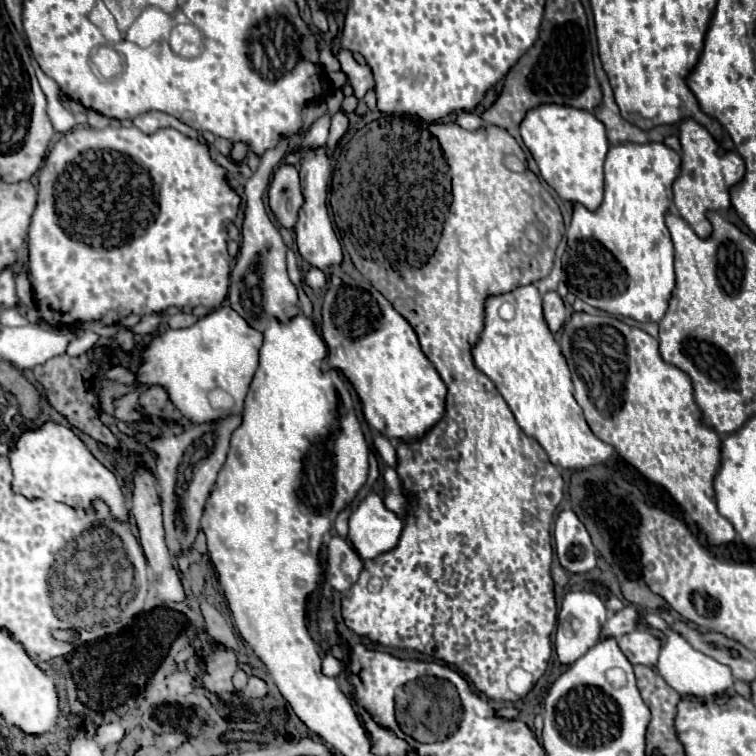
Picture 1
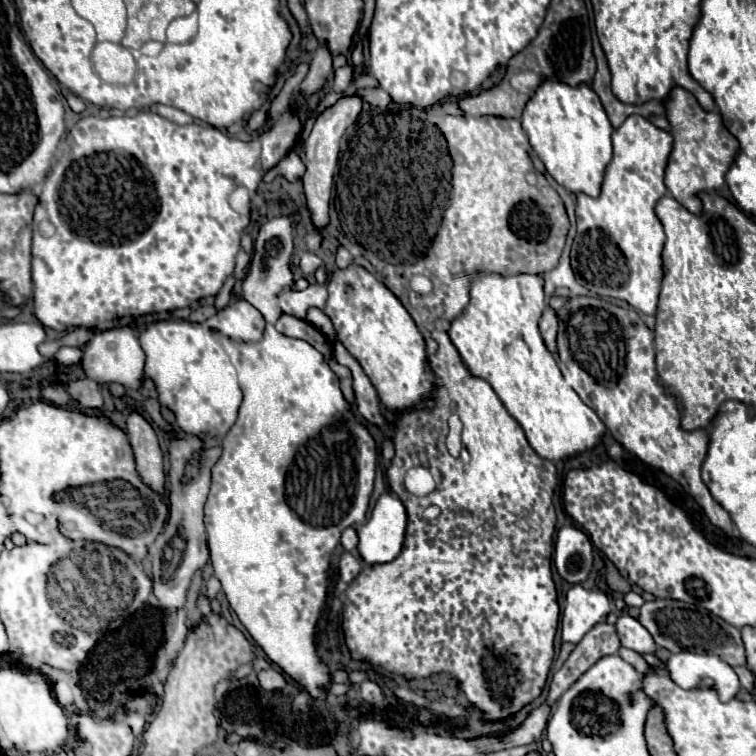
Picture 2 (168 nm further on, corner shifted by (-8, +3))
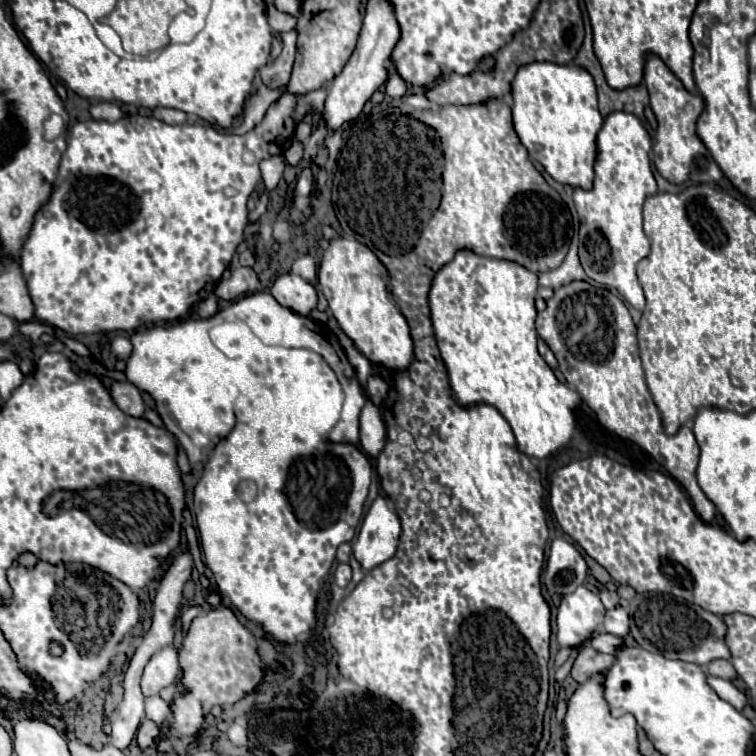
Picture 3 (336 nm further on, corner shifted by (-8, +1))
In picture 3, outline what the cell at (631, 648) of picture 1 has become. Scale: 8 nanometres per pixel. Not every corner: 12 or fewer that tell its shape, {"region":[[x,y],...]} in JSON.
{"region":[[615,607],[605,615],[605,631],[629,635],[629,613]]}

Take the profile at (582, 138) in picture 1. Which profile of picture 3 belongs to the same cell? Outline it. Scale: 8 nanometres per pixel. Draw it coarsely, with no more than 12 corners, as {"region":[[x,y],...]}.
{"region":[[531,63],[513,79],[513,123],[563,185],[591,189],[593,77]]}

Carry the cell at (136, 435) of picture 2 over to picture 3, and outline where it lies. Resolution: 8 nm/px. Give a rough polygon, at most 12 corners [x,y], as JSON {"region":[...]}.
{"region":[[113,383],[111,397],[123,413],[143,417],[139,389]]}

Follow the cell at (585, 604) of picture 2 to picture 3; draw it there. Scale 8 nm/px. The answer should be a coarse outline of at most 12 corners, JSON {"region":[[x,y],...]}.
{"region":[[585,587],[561,599],[557,639],[577,647],[603,623],[601,599]]}

